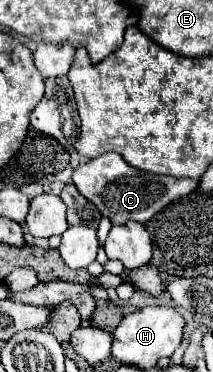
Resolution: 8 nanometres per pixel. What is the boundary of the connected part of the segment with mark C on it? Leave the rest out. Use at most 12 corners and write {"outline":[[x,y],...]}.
{"outline":[[119,153],[73,171],[111,223],[147,223],[197,179],[137,171]]}

